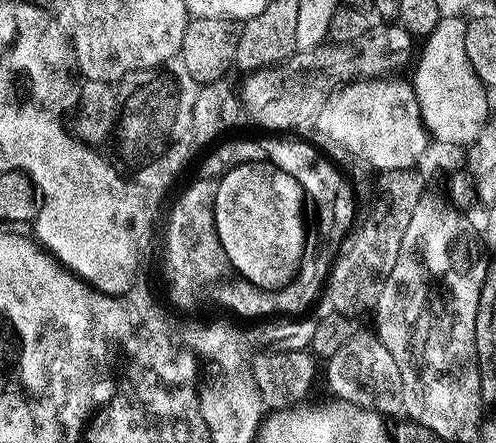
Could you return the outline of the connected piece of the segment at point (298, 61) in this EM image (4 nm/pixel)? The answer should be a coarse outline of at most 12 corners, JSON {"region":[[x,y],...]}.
{"region":[[400,26],[244,77],[246,117],[285,134],[414,55]]}

